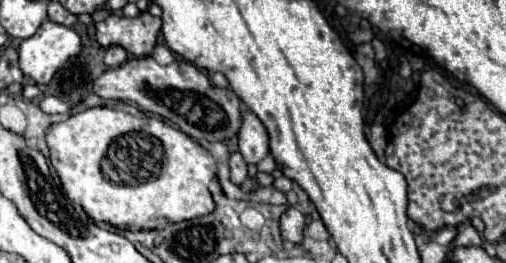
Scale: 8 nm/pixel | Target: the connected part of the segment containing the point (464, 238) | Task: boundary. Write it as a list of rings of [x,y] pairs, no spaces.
[[[468,225],[468,227],[456,237],[456,241],[452,243],[452,247],[458,247],[458,245],[464,245],[464,247],[468,247],[468,245],[482,245],[482,239],[480,239],[478,231],[476,231],[472,225]]]

